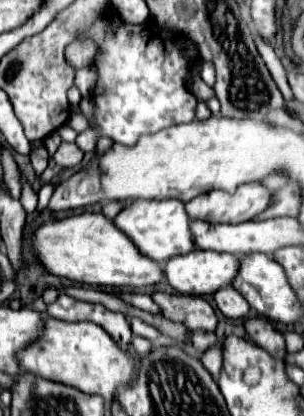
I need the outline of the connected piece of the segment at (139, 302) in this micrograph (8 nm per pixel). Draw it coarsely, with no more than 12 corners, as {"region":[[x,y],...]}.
{"region":[[119,293],[125,303],[137,309],[159,313],[147,293]]}

